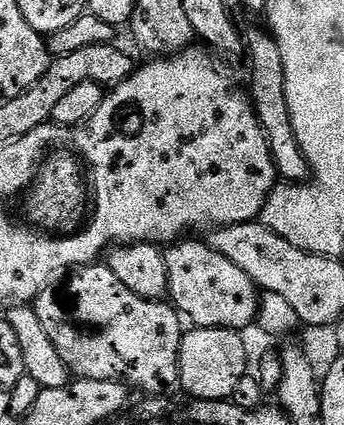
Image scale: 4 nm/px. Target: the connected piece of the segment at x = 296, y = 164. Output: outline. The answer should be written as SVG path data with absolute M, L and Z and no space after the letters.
M265 26L245 28L244 51L250 54L250 87L248 94L258 114L260 125L266 134L270 152L274 158L274 167L283 180L301 183L309 180L310 166L296 141L292 129L292 113L288 109L287 94L284 89L284 57L280 57L280 45Z

